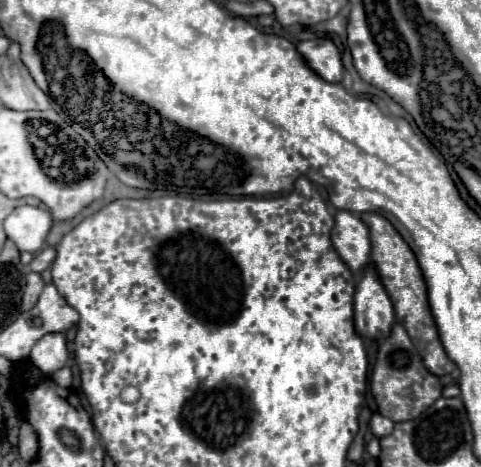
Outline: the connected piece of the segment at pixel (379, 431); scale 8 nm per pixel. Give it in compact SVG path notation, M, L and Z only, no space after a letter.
M374 415L370 419L370 429L376 437L384 437L384 435L390 435L392 429L394 429L394 423L388 419L388 417L382 417L382 415Z

